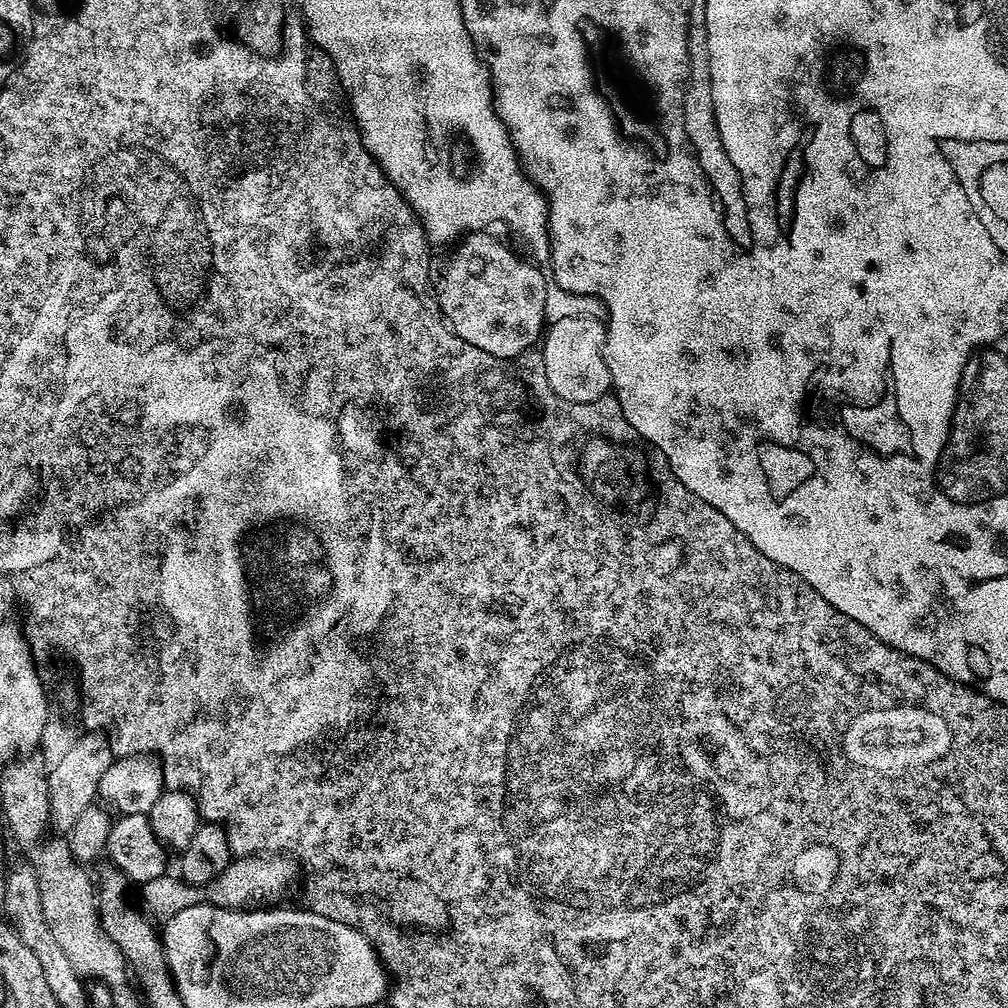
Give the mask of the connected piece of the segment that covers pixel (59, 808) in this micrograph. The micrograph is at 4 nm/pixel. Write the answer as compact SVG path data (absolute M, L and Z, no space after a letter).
M88 730L74 742L71 751L58 766L48 773L48 789L50 790L50 818L48 823L51 831L56 834L67 834L72 831L74 822L82 818L82 813L97 803L100 795L102 774L110 767L114 753L110 740L103 731Z

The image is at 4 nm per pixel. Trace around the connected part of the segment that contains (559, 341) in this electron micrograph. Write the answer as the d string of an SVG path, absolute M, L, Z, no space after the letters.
M563 316L547 327L540 355L547 384L560 400L570 404L588 404L611 391L612 379L605 362L606 336L607 325L595 316Z

